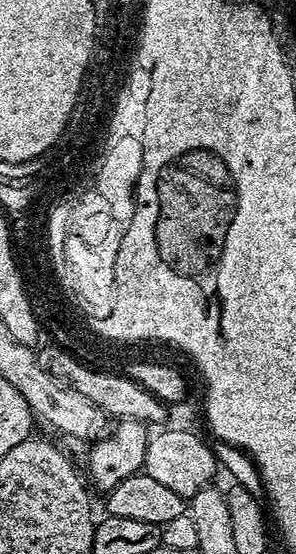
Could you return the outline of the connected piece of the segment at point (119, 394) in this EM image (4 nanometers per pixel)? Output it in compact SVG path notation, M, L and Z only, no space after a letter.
M58 346L38 349L37 359L49 374L53 374L60 382L66 382L77 390L77 394L85 394L89 402L97 402L97 406L106 412L108 417L119 420L142 420L148 425L159 424L167 416L168 405L160 401L149 390L135 380L119 376L115 372L100 372L91 368L75 356L70 356L66 350Z

